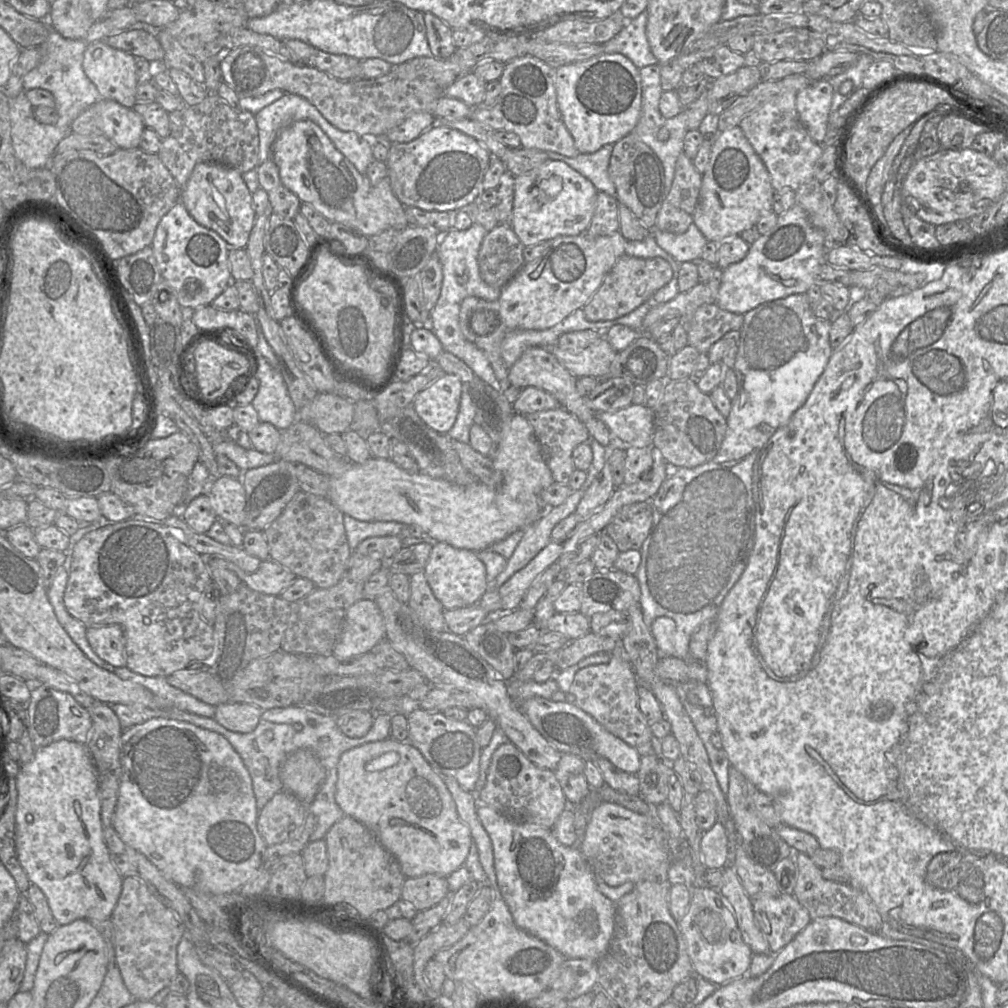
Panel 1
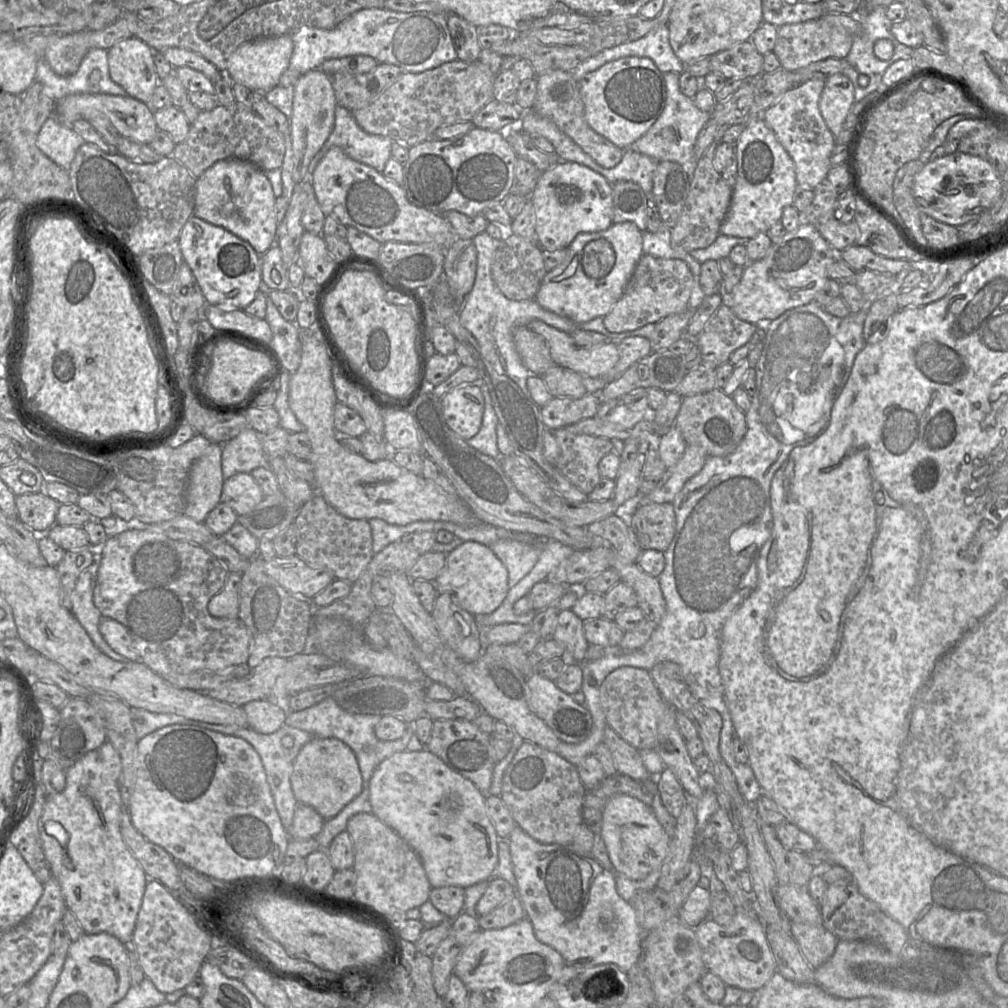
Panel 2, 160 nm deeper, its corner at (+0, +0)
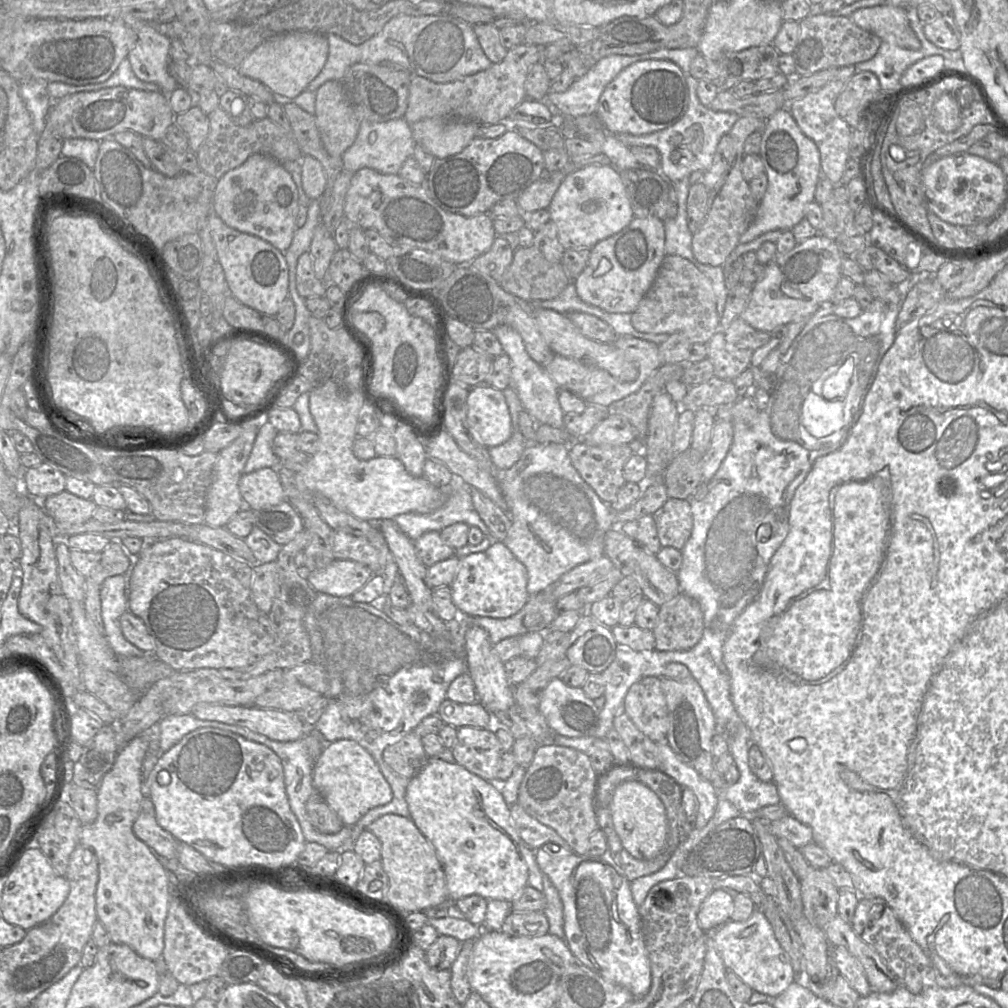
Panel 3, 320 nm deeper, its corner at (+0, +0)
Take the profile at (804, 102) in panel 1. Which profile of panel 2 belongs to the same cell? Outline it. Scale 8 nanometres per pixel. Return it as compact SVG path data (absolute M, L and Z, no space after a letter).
M837 73L825 80L819 109L834 137L840 134L854 102L854 85L847 76Z

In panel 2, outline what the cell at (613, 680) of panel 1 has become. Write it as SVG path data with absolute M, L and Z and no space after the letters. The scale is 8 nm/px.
M620 667L612 671L600 686L600 703L606 723L624 741L638 750L653 750L666 705L649 671Z

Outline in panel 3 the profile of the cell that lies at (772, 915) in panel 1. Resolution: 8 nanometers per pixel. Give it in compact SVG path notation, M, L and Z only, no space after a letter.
M831 947L830 958L836 971L860 996L872 992L862 965L844 947Z

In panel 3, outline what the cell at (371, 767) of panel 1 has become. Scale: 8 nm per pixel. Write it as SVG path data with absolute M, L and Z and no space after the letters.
M429 758L423 768L408 781L405 793L405 801L409 809L409 818L414 822L419 831L432 844L436 851L438 860L440 861L444 874L446 887L449 895L449 901L455 902L471 895L478 895L486 900L503 900L512 902L517 894L526 886L528 886L529 868L525 861L527 850L531 848L527 846L518 835L514 823L510 815L510 805L508 805L501 792L500 783L498 780L487 781L477 775L472 774L464 767L454 763L449 763L438 758Z

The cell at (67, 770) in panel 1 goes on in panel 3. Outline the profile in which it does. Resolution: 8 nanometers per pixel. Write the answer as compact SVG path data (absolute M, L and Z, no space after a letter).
M152 726L135 737L118 751L111 769L96 789L97 817L92 823L82 826L79 836L79 845L91 848L98 860L98 882L95 891L97 921L105 928L113 943L127 945L138 955L153 962L161 958L164 947L164 923L171 898L168 872L159 862L158 856L135 836L132 826L144 799L142 763L148 748L154 743L155 727Z

